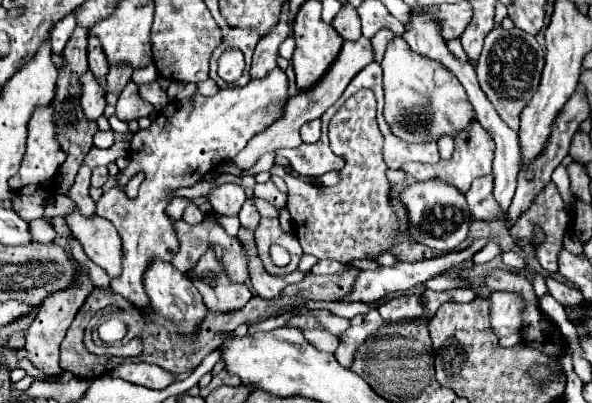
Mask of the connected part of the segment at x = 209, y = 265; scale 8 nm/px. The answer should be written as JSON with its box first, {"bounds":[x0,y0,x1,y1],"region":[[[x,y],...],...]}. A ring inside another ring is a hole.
{"bounds":[190,249,252,313],"region":[[[208,249],[206,255],[198,261],[190,279],[202,293],[206,307],[214,313],[238,311],[252,299],[252,293],[246,285],[238,285],[226,277],[212,249]]]}

